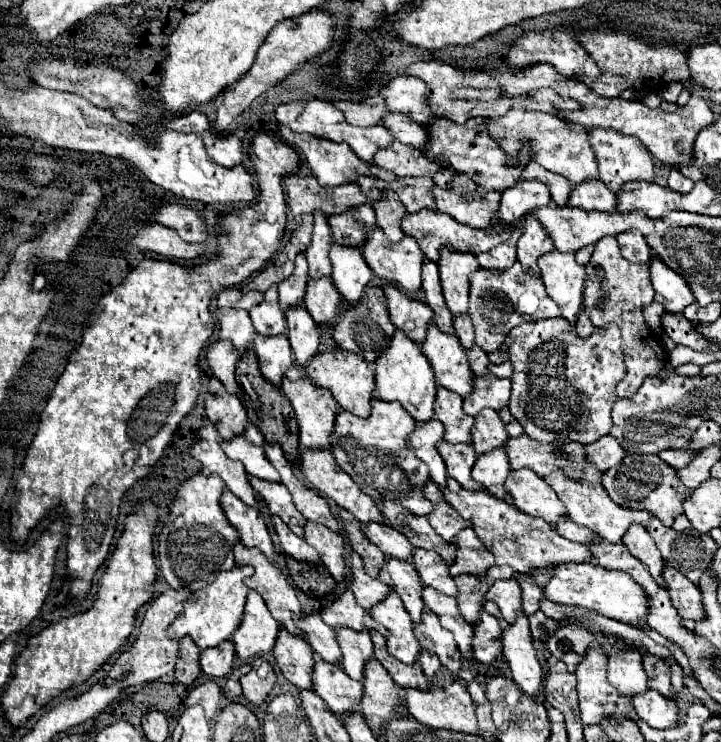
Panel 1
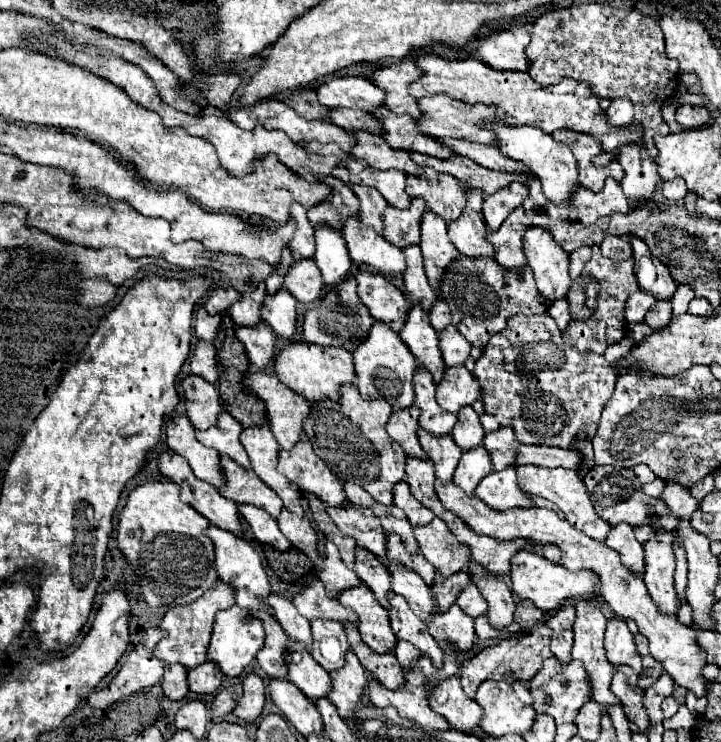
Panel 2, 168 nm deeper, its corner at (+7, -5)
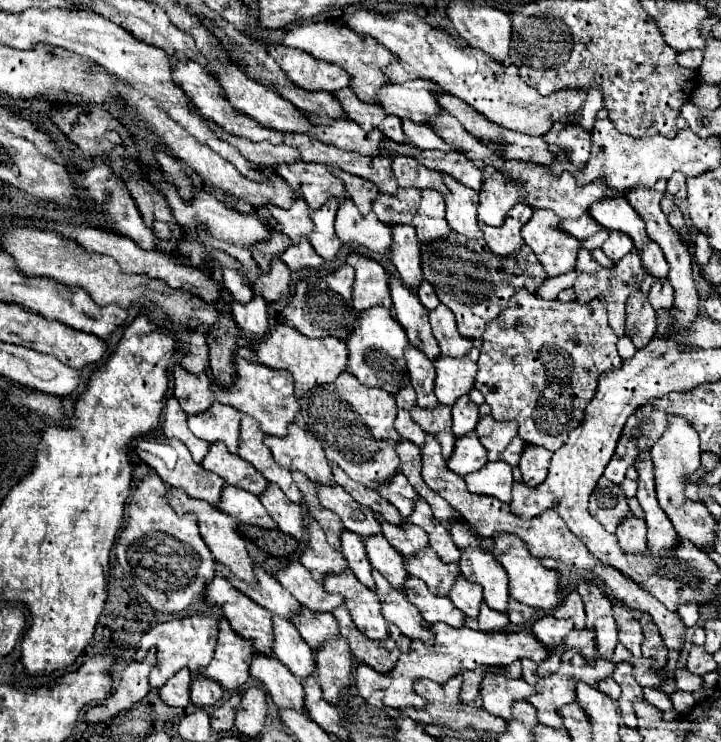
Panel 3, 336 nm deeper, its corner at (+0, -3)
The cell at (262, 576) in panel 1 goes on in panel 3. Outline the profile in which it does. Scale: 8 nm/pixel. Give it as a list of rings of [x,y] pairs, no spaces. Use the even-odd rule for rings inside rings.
[[[172,489],[168,491],[168,499],[172,503],[172,507],[182,509],[182,511],[194,511],[198,515],[198,527],[200,527],[200,535],[204,539],[204,543],[210,547],[210,551],[214,553],[214,559],[224,565],[236,579],[244,581],[246,585],[254,587],[256,585],[256,577],[254,577],[254,561],[246,551],[246,541],[244,537],[238,533],[238,523],[226,515],[224,511],[212,509],[208,503],[200,501],[200,499],[190,499],[188,495],[184,495],[180,489]]]

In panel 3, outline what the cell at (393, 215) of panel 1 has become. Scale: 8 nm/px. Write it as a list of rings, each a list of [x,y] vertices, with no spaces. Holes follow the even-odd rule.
[[[330,167],[330,171],[344,181],[344,187],[346,187],[348,195],[352,197],[354,205],[356,205],[362,213],[370,213],[370,211],[372,211],[370,205],[372,205],[372,201],[374,201],[376,195],[378,195],[376,185],[372,185],[370,181],[364,181],[362,177],[354,177],[354,175],[350,175],[350,173],[344,173],[344,171],[338,169],[338,167]]]

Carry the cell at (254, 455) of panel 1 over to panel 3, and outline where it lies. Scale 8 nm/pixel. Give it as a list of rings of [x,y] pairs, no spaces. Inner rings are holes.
[[[216,401],[208,409],[208,413],[190,415],[188,417],[188,427],[196,437],[200,437],[208,443],[222,441],[228,447],[230,453],[236,453],[238,451],[240,417],[242,417],[242,413],[238,409]]]

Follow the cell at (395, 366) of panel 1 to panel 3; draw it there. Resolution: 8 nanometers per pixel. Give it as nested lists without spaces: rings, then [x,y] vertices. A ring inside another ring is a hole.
[[[372,307],[360,313],[360,327],[348,337],[348,369],[356,379],[366,387],[380,387],[390,395],[396,395],[400,389],[410,387],[410,377],[406,371],[404,351],[410,347],[406,331],[392,317],[386,307]]]

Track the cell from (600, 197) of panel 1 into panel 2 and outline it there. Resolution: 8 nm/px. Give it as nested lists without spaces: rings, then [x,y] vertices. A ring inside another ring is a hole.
[[[481,123],[485,129],[495,133],[499,151],[515,161],[523,161],[541,181],[543,193],[555,201],[555,203],[569,203],[569,197],[573,193],[573,187],[577,187],[577,161],[567,145],[553,141],[547,133],[541,133],[541,129],[535,129],[533,125],[507,125],[507,123]]]

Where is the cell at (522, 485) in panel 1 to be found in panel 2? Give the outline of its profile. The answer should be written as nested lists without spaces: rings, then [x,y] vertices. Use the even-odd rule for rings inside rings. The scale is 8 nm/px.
[[[509,467],[505,471],[495,471],[489,473],[489,477],[483,477],[481,485],[477,485],[475,495],[497,511],[533,505],[533,501],[527,499],[527,495],[517,485],[515,467]]]

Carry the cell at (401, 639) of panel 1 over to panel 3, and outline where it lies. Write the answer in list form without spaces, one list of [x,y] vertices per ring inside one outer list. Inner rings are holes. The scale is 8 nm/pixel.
[[[346,571],[344,575],[330,575],[324,579],[324,589],[328,593],[340,593],[346,599],[346,607],[360,629],[366,637],[380,641],[388,639],[388,623],[380,613],[380,599],[376,599],[374,591],[368,591],[352,571]]]

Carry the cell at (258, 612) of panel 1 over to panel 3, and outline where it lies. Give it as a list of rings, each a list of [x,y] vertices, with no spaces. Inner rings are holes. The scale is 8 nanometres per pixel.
[[[226,617],[218,619],[218,643],[214,659],[202,675],[216,679],[224,689],[236,689],[250,679],[250,661],[254,655],[252,641],[240,637]]]

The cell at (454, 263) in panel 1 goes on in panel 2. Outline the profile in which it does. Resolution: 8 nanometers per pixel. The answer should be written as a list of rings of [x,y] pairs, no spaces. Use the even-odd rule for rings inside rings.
[[[429,209],[421,217],[421,243],[419,243],[419,247],[423,251],[425,273],[429,277],[431,287],[437,293],[437,285],[441,281],[441,275],[445,273],[445,267],[449,265],[449,261],[453,261],[457,257],[457,249],[449,241],[445,219]]]

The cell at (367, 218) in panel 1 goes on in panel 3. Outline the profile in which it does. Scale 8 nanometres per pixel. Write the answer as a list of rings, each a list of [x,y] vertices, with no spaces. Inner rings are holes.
[[[300,161],[294,165],[276,165],[276,173],[280,173],[280,177],[284,177],[292,187],[302,189],[302,197],[310,209],[318,209],[330,199],[336,199],[338,203],[348,199],[344,183],[324,165]]]

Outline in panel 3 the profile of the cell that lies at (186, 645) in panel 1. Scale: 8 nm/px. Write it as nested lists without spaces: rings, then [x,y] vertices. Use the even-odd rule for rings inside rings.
[[[180,669],[174,677],[170,677],[160,689],[160,697],[164,703],[172,707],[186,707],[190,703],[190,671]]]

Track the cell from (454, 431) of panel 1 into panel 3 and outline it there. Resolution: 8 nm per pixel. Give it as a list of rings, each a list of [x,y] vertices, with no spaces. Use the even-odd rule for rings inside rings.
[[[408,347],[406,351],[406,363],[408,363],[408,373],[412,379],[412,387],[418,395],[418,405],[424,409],[434,409],[438,407],[438,399],[434,395],[434,379],[436,379],[436,369],[434,363],[422,355],[422,351]]]

